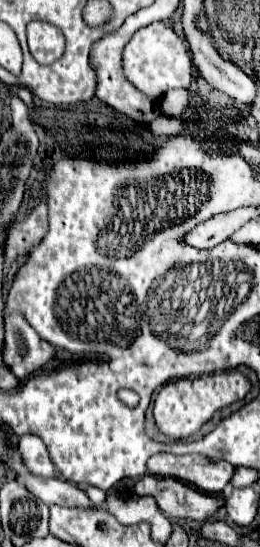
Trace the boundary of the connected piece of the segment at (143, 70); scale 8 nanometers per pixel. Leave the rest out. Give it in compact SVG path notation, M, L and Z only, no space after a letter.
M152 23L132 35L122 53L122 71L124 77L152 101L162 99L162 95L170 89L190 87L198 77L198 69L192 63L186 41L164 23Z

